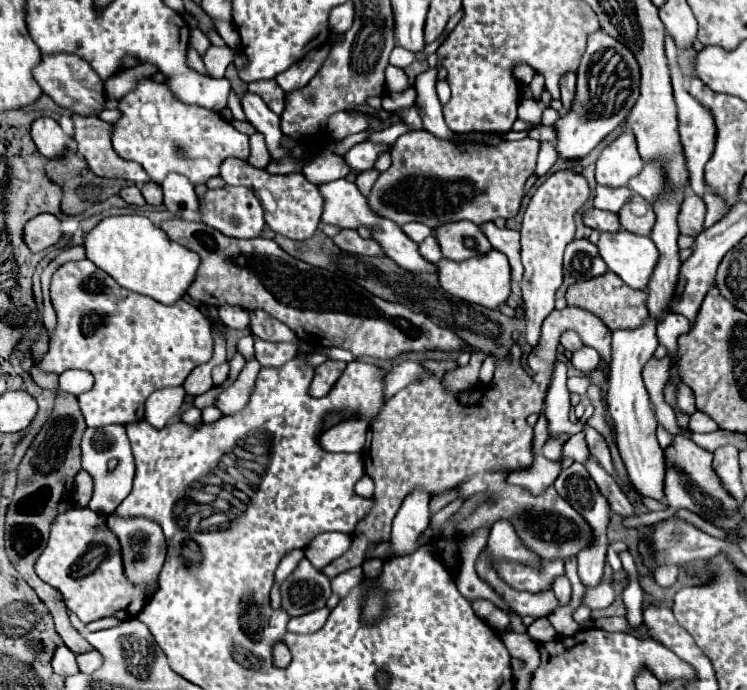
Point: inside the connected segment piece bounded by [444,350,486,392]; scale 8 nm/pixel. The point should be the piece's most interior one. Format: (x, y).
(464, 378)

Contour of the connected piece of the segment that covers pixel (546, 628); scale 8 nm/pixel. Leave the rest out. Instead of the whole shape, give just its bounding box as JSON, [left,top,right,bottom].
[528,618,558,642]

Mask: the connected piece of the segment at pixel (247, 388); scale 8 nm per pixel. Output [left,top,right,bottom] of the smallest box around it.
[216,358,260,414]

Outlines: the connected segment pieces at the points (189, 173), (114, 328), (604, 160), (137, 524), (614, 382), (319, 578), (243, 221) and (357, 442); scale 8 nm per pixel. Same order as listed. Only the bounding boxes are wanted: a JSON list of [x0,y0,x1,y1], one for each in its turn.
[[112,78,250,184],[38,260,214,426],[596,130,644,186],[108,516,166,584],[608,316,666,502],[280,558,330,618],[198,186,264,238],[318,416,368,452]]

